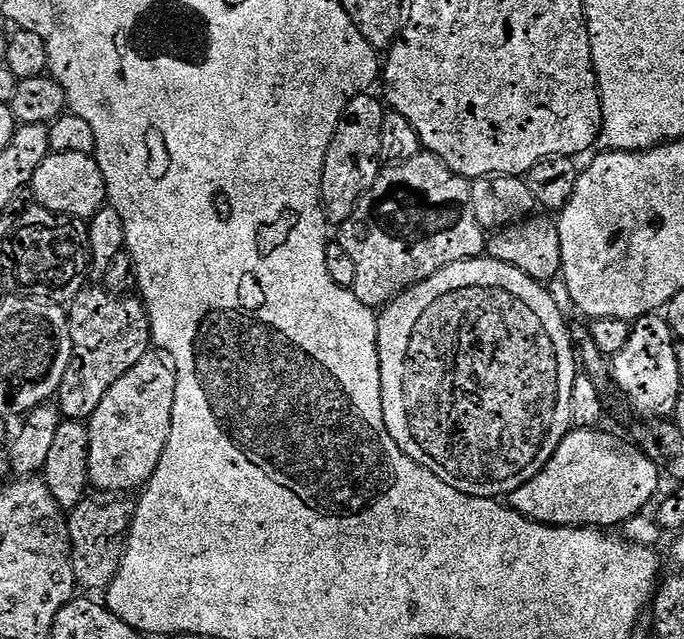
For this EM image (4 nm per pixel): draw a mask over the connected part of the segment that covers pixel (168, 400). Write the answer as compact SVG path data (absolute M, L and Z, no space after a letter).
M150 354L136 372L118 378L112 389L102 398L98 410L88 426L88 456L128 456L128 468L157 468L168 445L172 429L172 411L176 405L176 367L171 358L163 354Z

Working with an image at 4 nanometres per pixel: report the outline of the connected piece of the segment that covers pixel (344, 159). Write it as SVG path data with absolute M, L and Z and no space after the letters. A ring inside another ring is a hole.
M361 94L348 103L340 129L334 134L330 150L326 154L322 196L328 219L339 226L349 220L358 202L374 186L382 171L382 126L385 105L380 104L372 94Z

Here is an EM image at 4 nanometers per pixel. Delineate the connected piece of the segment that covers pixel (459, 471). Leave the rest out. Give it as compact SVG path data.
M475 287L473 289L458 290L450 294L446 298L442 298L438 302L434 302L432 311L422 314L420 319L420 327L416 329L414 338L409 336L396 336L396 344L392 344L392 332L388 332L388 344L384 344L384 340L376 340L376 344L380 348L380 377L382 378L382 414L386 422L386 430L390 434L390 438L394 438L396 445L402 449L408 457L414 462L418 462L423 468L431 470L438 478L442 478L442 482L446 482L450 486L454 486L454 490L458 490L467 496L483 496L485 498L508 498L511 497L514 490L518 490L526 482L535 480L537 474L543 468L549 467L552 462L552 456L555 452L559 452L565 443L568 433L575 425L574 407L575 393L578 382L576 382L577 374L580 374L580 366L578 357L575 352L575 344L572 340L560 340L556 336L556 332L552 332L552 328L548 328L548 324L544 324L544 320L540 320L540 316L536 316L536 312L532 312L532 308L528 308L528 304L524 304L524 300L520 300L520 296L516 296L516 292L507 292L503 289L495 289L494 287Z

